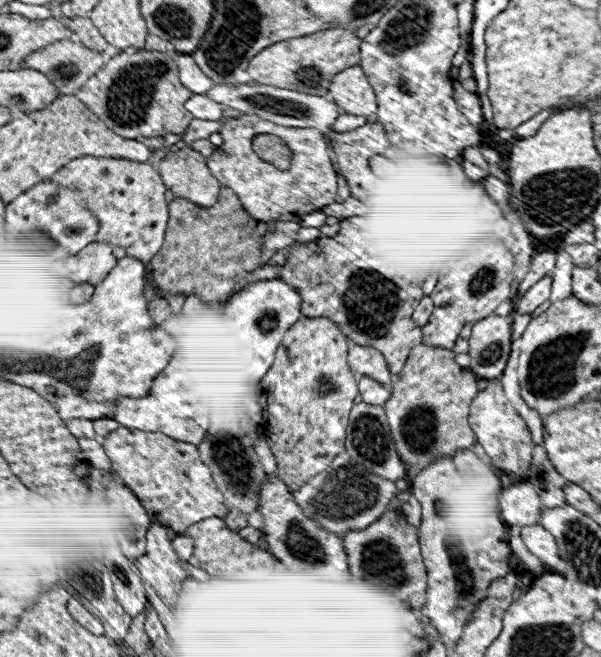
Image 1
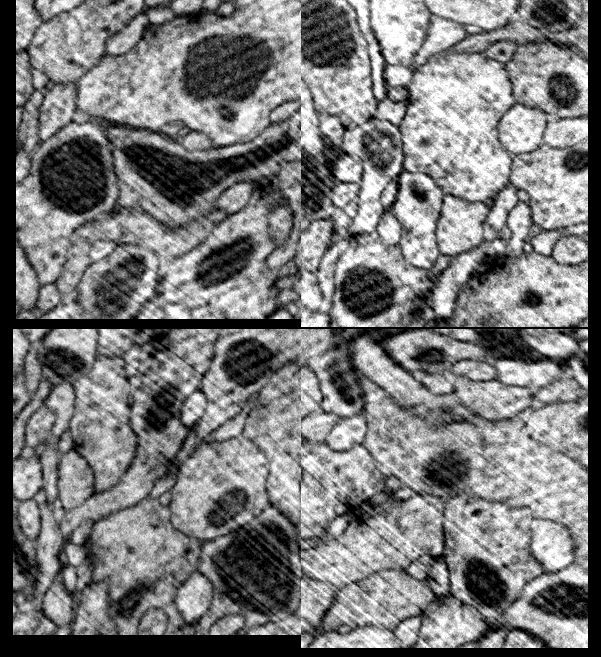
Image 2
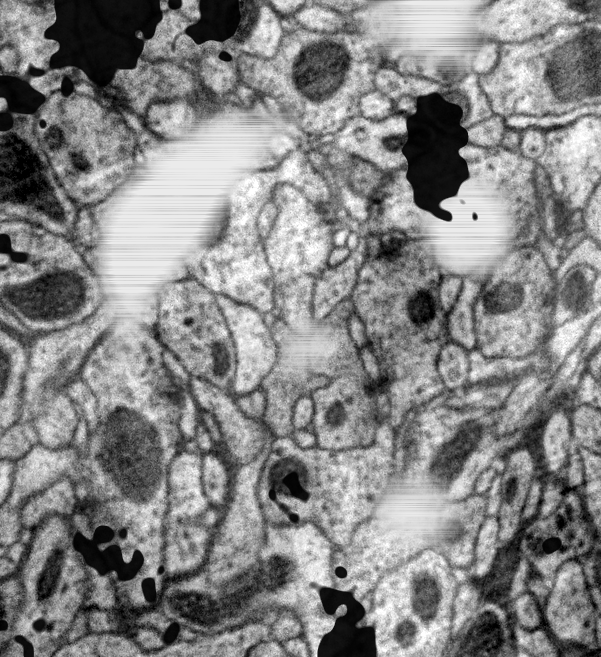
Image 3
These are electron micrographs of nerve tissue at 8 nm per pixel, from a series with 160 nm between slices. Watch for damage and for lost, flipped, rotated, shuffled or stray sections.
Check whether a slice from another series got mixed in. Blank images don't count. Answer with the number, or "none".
none

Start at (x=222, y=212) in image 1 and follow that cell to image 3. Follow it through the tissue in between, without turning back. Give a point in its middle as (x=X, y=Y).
(x=289, y=378)

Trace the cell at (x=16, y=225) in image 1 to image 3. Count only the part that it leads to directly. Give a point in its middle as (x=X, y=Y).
(x=337, y=489)

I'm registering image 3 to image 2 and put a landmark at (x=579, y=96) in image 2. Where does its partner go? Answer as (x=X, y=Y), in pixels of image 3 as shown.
(x=487, y=316)

